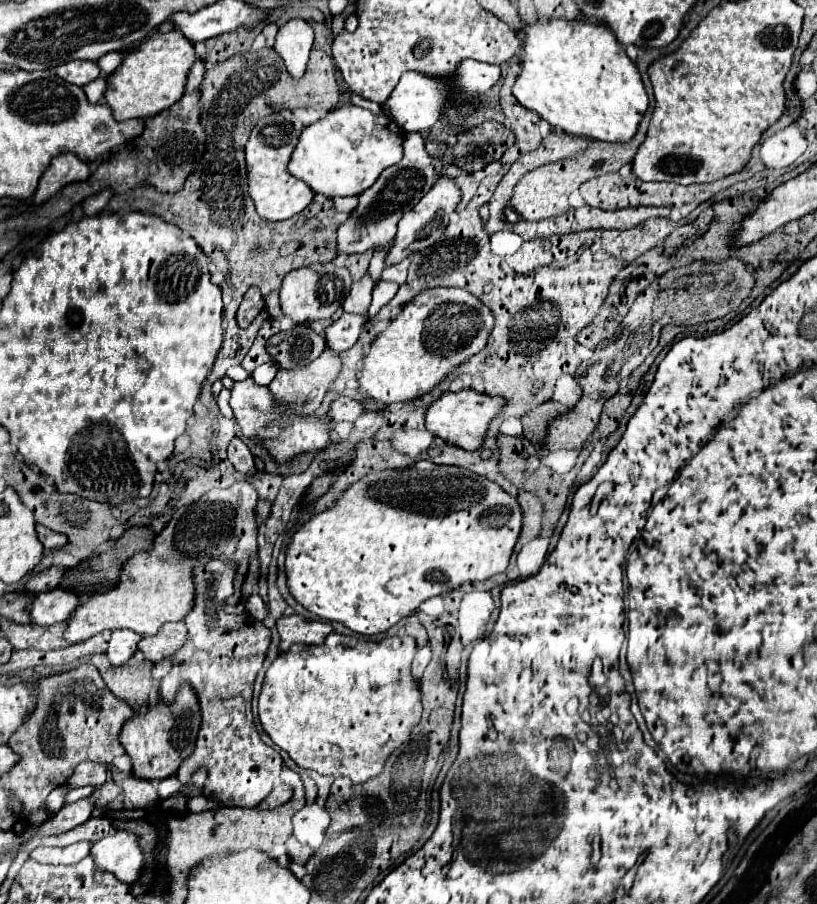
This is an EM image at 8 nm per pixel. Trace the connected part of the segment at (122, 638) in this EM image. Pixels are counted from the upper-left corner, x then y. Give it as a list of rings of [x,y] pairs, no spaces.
[[[126,629],[114,631],[108,641],[108,651],[106,651],[110,665],[122,667],[138,651],[140,641],[142,641],[142,635],[134,631],[126,631]]]

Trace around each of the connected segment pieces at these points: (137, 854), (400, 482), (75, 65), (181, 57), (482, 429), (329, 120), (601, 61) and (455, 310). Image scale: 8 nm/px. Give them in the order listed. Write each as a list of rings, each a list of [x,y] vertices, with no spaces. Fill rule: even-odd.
[[[114,831],[106,839],[94,843],[92,851],[98,867],[114,873],[126,883],[134,883],[144,873],[144,849],[136,835],[128,831]]]
[[[418,461],[412,467],[406,469],[388,469],[388,471],[376,471],[372,475],[362,477],[358,483],[350,485],[346,489],[346,493],[336,501],[336,505],[332,509],[326,509],[322,513],[318,513],[316,517],[312,517],[304,527],[300,527],[290,545],[288,545],[288,555],[286,555],[286,573],[288,573],[288,587],[290,593],[294,595],[294,599],[306,607],[310,613],[326,619],[326,621],[338,621],[342,625],[346,625],[348,629],[372,637],[372,635],[380,635],[384,631],[388,631],[392,625],[396,625],[400,619],[412,615],[418,611],[418,607],[436,595],[442,593],[450,593],[458,587],[462,587],[464,583],[470,581],[484,581],[490,579],[498,573],[504,573],[508,569],[510,557],[514,553],[514,545],[520,537],[522,531],[522,509],[520,503],[508,495],[504,489],[500,489],[494,481],[480,477],[468,469],[462,467],[452,467],[452,465],[436,465],[430,461]]]
[[[70,61],[70,63],[64,63],[62,67],[58,67],[56,73],[68,83],[84,87],[86,83],[100,77],[100,67],[94,61]]]
[[[170,31],[166,35],[154,33],[146,37],[140,47],[122,61],[120,69],[106,77],[106,101],[114,111],[114,119],[148,119],[178,103],[184,97],[188,73],[196,61],[194,45],[180,31]]]
[[[464,389],[458,393],[452,393],[452,391],[442,393],[426,409],[426,429],[450,445],[456,445],[456,447],[466,449],[466,451],[478,451],[484,445],[490,421],[498,415],[498,411],[504,405],[506,405],[504,397],[482,395],[482,393],[476,393],[472,389]]]
[[[350,105],[330,111],[326,117],[308,125],[292,153],[288,171],[324,197],[360,195],[370,189],[380,173],[402,159],[402,131],[388,115],[372,115],[368,109]]]
[[[550,21],[536,25],[524,25],[526,41],[524,41],[524,57],[522,57],[522,73],[514,83],[514,97],[520,105],[538,113],[546,119],[554,129],[562,129],[568,135],[606,141],[606,143],[628,143],[642,121],[642,115],[648,109],[648,95],[644,91],[640,73],[636,65],[628,59],[624,47],[616,41],[612,31],[592,21]]]
[[[428,289],[416,295],[364,355],[360,391],[382,405],[430,393],[452,369],[480,353],[494,327],[492,311],[464,289]]]

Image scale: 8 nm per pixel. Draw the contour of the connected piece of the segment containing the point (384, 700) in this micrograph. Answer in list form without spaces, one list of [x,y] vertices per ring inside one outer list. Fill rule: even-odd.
[[[390,637],[386,641],[380,643],[364,643],[356,649],[344,649],[344,647],[336,647],[336,649],[328,649],[326,645],[316,645],[316,647],[306,647],[302,651],[288,651],[278,655],[278,659],[270,665],[270,669],[266,671],[266,679],[264,679],[264,687],[258,699],[258,711],[260,711],[260,723],[264,727],[264,731],[268,733],[268,737],[280,747],[284,749],[290,759],[304,769],[312,769],[320,775],[334,775],[334,777],[350,777],[352,783],[366,783],[372,777],[378,777],[384,769],[386,759],[406,741],[410,741],[412,737],[412,729],[420,723],[422,717],[422,693],[418,683],[414,681],[412,673],[410,673],[410,665],[416,653],[416,641],[412,637]]]

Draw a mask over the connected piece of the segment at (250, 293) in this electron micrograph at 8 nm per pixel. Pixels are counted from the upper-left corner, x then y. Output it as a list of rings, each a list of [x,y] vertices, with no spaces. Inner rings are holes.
[[[250,287],[240,303],[240,309],[236,313],[236,321],[242,329],[248,329],[250,323],[260,315],[260,311],[264,309],[264,299],[260,295],[258,287]]]

